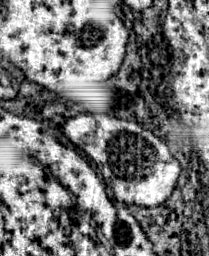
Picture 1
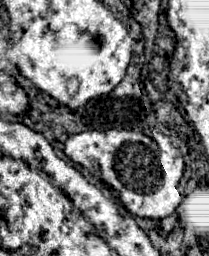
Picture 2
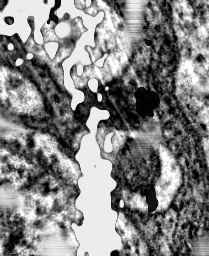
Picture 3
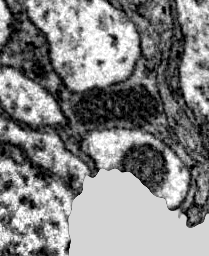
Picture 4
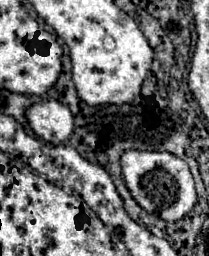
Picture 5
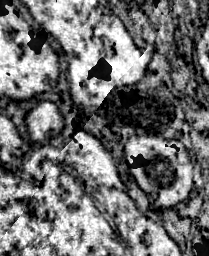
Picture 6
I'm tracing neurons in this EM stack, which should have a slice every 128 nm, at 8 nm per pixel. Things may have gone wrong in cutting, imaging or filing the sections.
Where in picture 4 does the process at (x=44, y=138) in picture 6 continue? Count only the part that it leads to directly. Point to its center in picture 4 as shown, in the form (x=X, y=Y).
(x=26, y=101)

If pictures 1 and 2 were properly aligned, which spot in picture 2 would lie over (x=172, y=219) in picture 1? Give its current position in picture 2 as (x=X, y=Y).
(x=174, y=229)

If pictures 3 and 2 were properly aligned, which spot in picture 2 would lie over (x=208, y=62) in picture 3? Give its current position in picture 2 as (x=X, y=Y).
(x=208, y=49)

